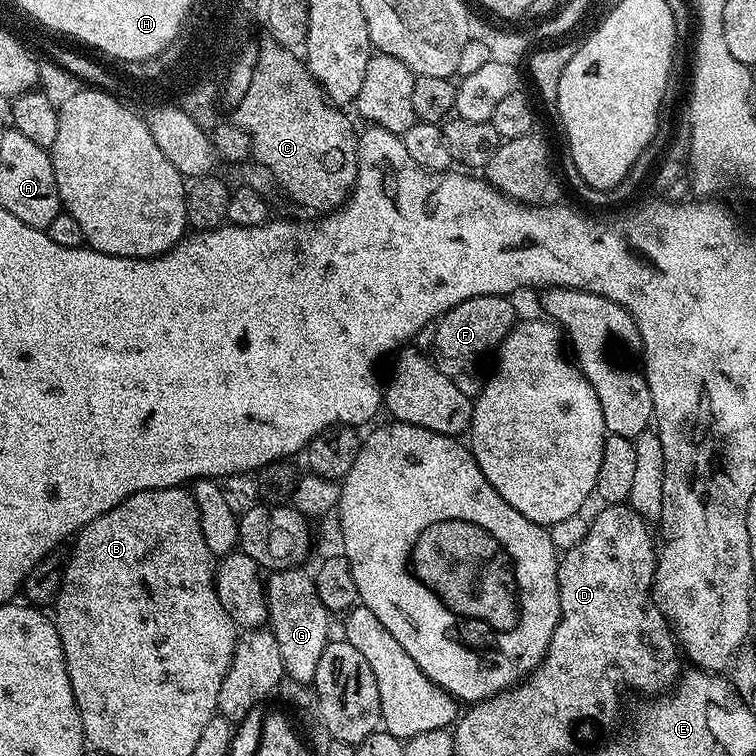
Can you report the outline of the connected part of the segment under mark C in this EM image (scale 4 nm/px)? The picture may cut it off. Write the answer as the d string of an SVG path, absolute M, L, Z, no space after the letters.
M268 42L268 45L259 49L259 55L254 61L256 69L252 72L252 88L248 88L244 92L244 97L240 100L240 105L236 108L236 117L234 123L242 130L248 132L250 142L252 143L251 155L256 158L257 162L280 183L280 188L296 203L301 204L304 208L313 208L313 213L327 214L335 212L345 200L352 194L352 188L356 185L356 146L358 143L357 129L352 129L352 124L327 100L325 89L322 87L319 80L313 76L307 63L293 49L280 47L275 42Z

